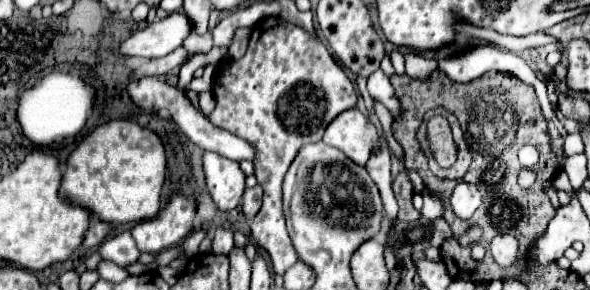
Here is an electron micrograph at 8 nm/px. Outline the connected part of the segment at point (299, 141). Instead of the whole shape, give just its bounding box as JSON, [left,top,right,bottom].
[208,16,356,274]

